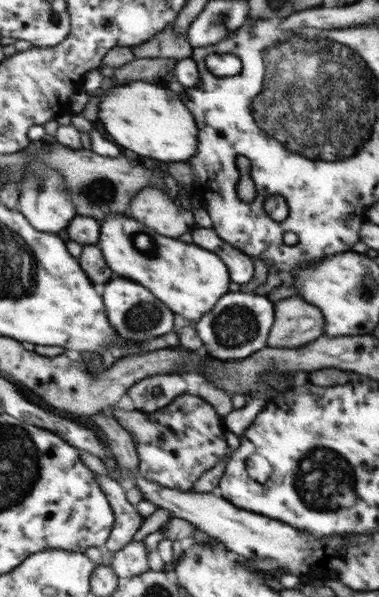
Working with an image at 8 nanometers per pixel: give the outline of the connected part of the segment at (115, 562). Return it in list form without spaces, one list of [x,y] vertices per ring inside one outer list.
[[[129,541],[109,560],[109,566],[119,581],[127,580],[133,576],[149,571],[147,561],[148,550],[143,541]]]

